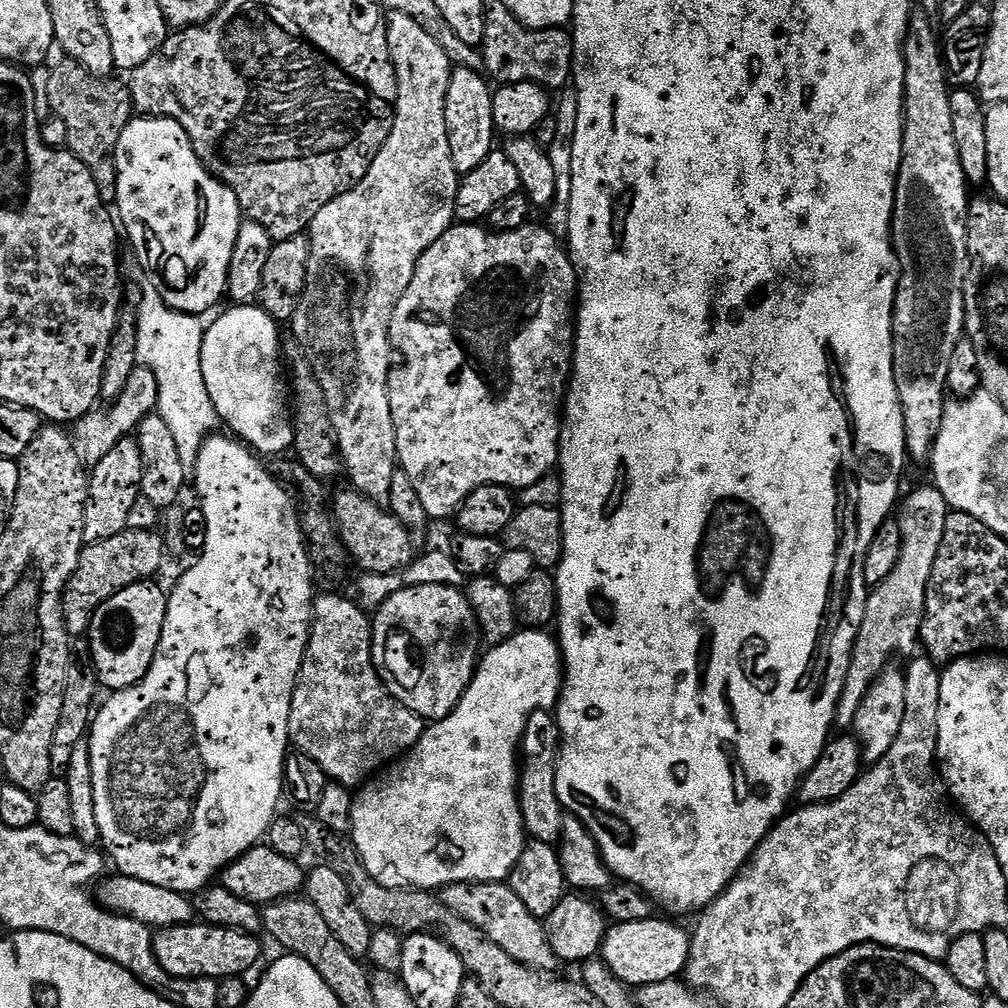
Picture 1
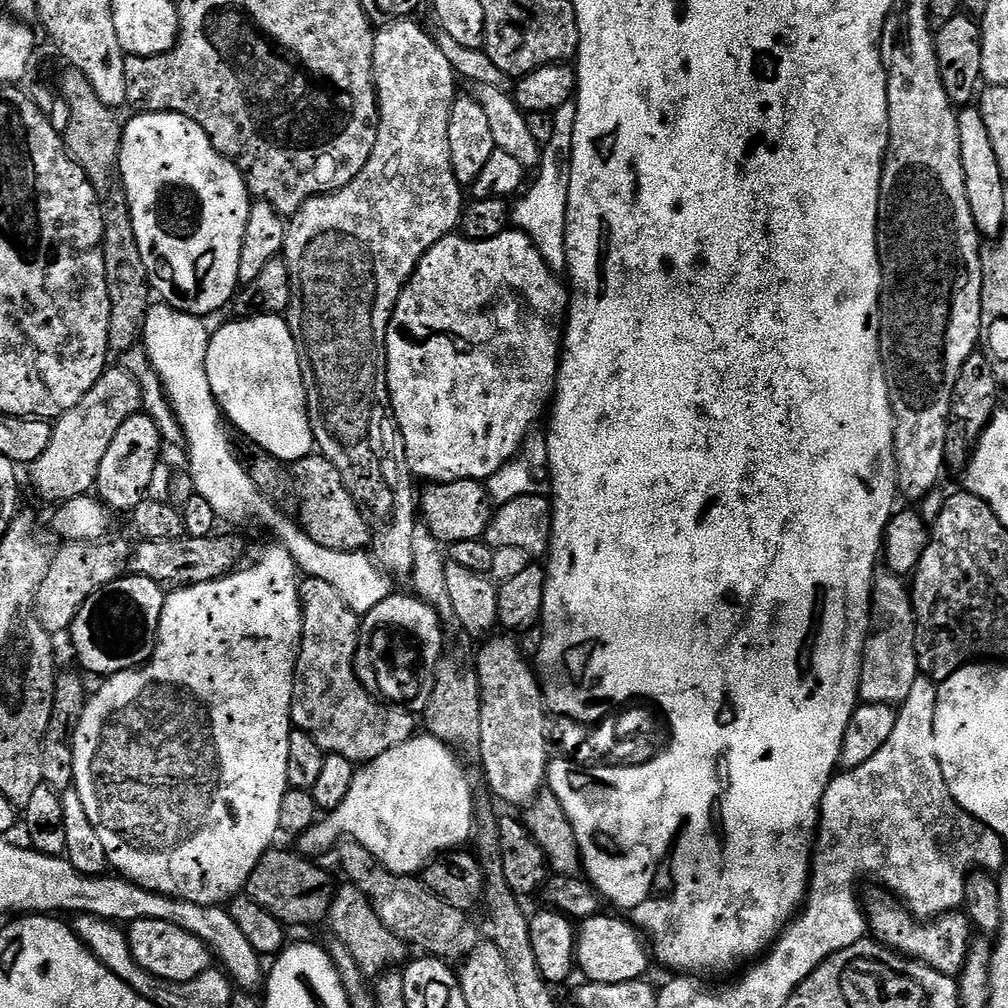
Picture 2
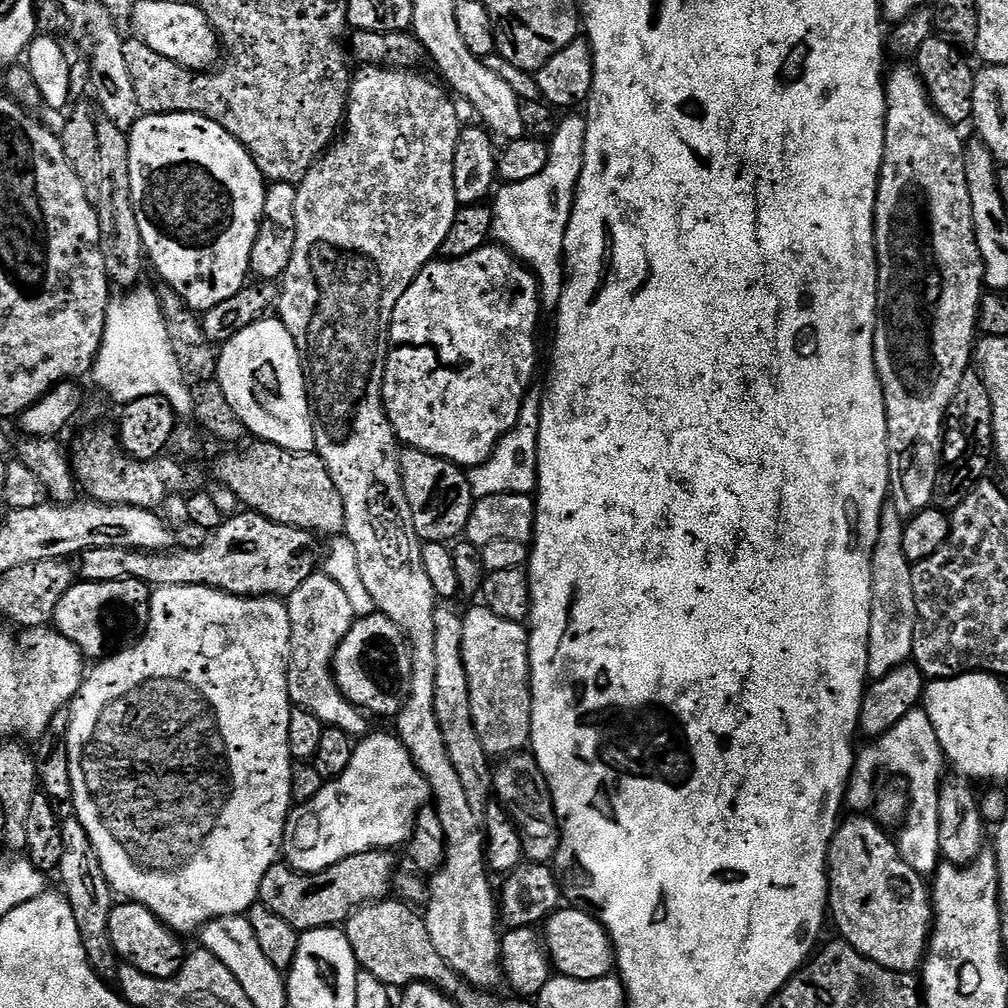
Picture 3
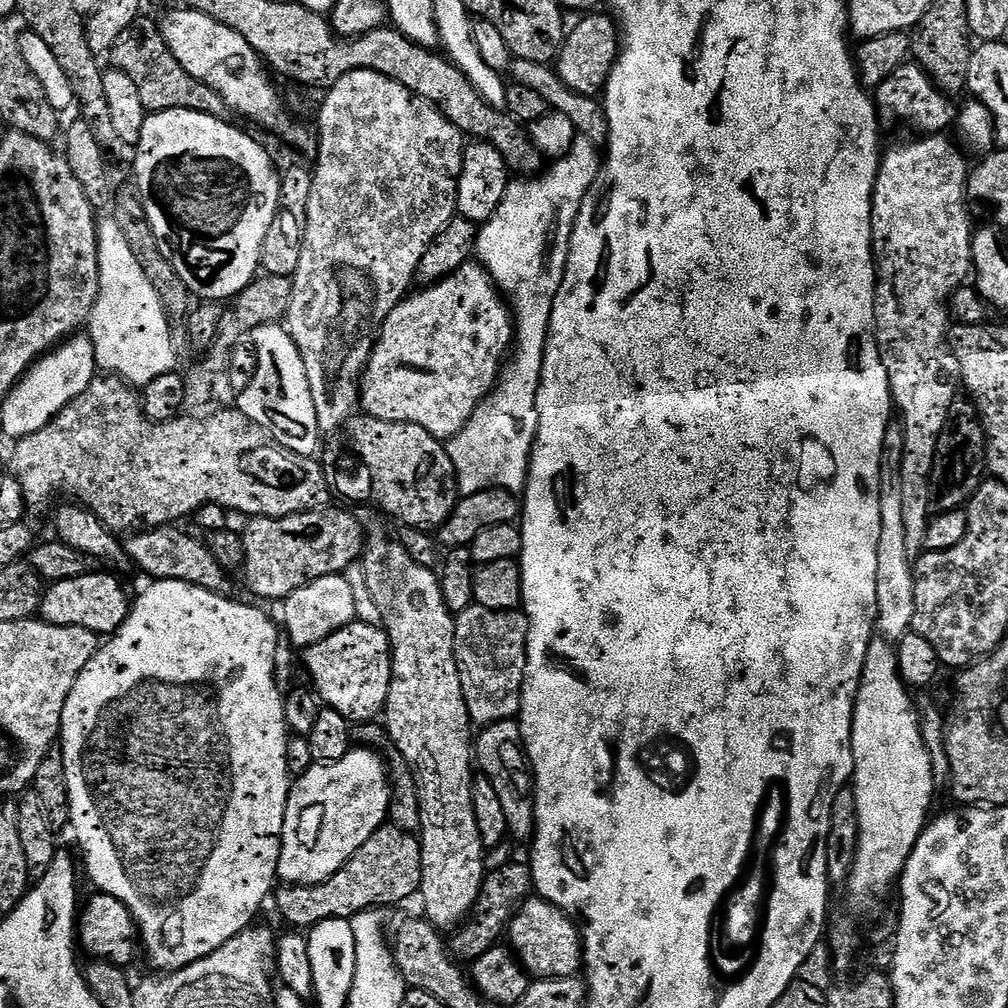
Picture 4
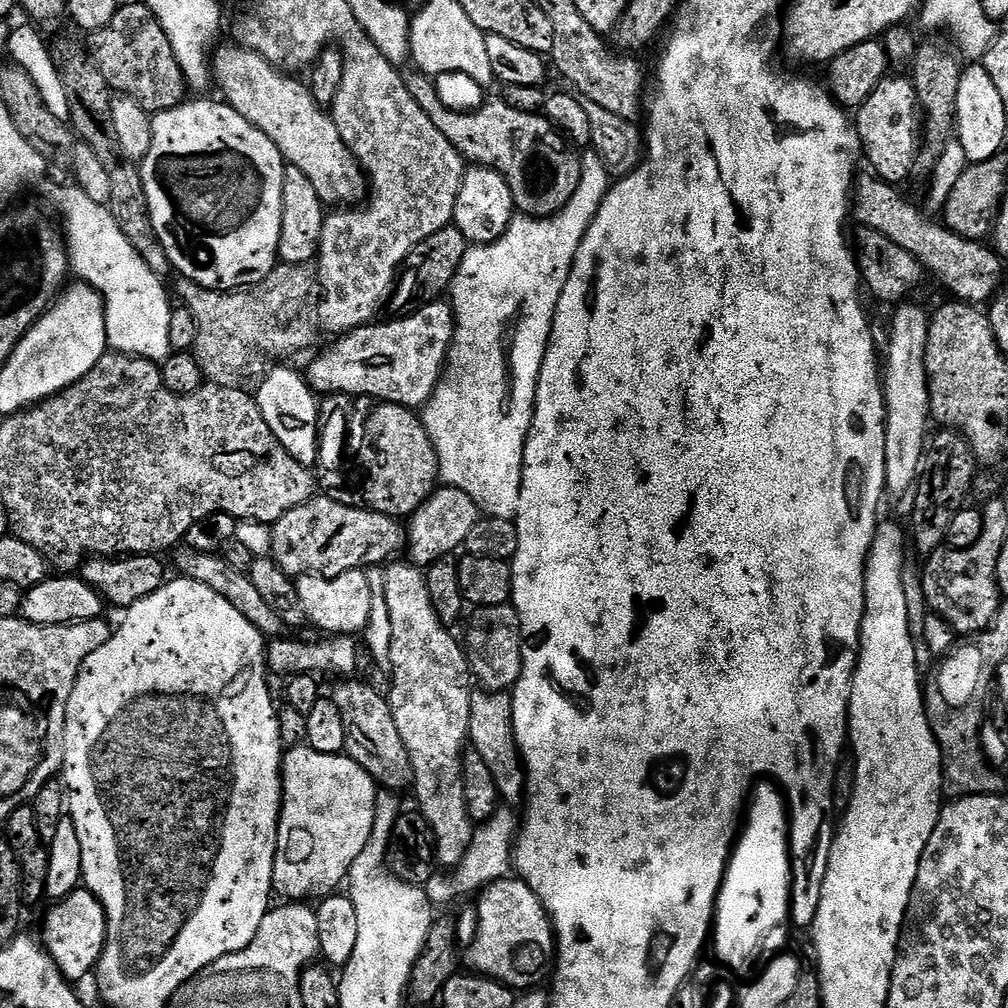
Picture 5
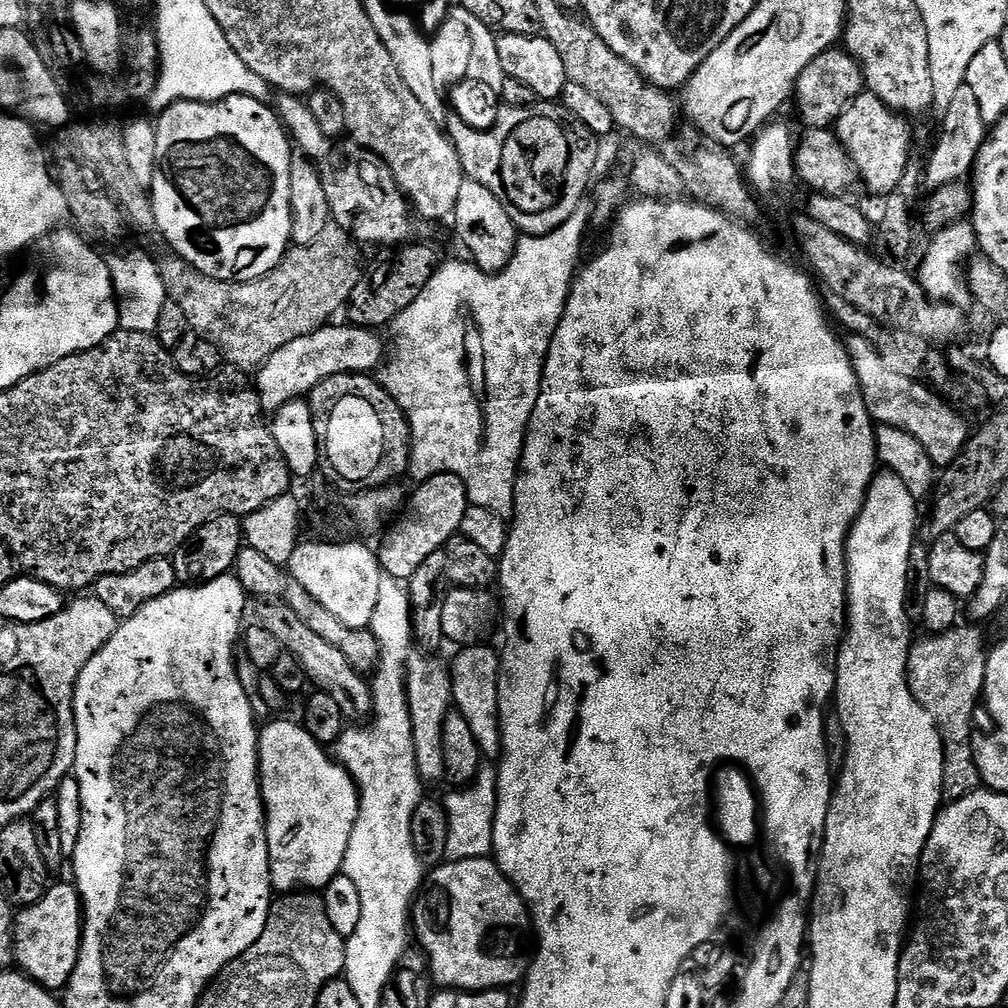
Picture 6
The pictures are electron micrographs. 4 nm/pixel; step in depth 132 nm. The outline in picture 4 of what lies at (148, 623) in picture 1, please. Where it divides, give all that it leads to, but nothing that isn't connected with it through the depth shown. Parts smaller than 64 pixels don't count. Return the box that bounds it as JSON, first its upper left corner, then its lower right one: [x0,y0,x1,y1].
[39,570,130,634]

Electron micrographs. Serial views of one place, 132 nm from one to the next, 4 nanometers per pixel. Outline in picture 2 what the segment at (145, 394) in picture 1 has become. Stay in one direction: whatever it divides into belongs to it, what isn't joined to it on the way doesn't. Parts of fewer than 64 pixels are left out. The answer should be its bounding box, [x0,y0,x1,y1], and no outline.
[31,366,143,502]

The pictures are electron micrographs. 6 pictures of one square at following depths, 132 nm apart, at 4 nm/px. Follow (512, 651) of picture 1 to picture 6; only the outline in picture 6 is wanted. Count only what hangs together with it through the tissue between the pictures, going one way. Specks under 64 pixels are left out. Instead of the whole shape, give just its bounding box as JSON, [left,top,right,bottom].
[259,718,360,894]

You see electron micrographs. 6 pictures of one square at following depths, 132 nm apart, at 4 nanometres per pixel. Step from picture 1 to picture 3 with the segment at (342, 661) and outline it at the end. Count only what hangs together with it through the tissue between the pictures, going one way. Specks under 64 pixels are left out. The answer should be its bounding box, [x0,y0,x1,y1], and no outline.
[287,570,369,738]

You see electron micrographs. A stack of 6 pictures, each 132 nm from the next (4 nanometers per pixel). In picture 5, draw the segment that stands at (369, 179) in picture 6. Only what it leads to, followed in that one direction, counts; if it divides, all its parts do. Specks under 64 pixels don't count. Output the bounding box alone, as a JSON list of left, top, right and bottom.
[210,42,369,205]

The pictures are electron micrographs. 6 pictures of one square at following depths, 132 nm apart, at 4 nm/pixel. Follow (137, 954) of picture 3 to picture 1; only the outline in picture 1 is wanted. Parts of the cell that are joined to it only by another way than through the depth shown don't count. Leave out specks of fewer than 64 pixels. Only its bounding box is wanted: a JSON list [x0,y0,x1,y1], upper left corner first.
[153,922,260,981]

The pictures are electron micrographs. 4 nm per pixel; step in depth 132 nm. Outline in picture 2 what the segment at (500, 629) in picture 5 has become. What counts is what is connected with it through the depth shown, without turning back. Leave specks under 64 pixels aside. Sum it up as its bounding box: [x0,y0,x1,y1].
[474,637,550,808]

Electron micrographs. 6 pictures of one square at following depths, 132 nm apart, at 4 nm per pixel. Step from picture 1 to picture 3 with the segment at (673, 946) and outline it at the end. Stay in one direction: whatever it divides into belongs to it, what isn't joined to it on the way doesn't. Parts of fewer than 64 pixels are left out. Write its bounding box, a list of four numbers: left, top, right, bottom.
[542,906,616,980]

